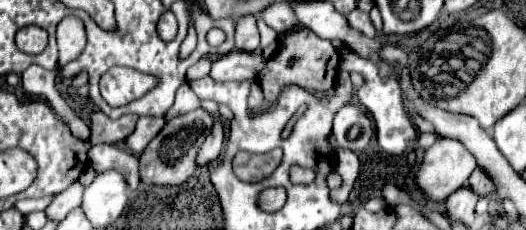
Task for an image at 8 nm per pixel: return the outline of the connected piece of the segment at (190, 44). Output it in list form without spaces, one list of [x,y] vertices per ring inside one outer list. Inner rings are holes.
[[[190,23],[188,35],[186,35],[186,39],[184,39],[182,47],[180,47],[180,57],[188,57],[188,55],[194,51],[194,47],[196,47],[196,29],[194,29],[194,25]]]

